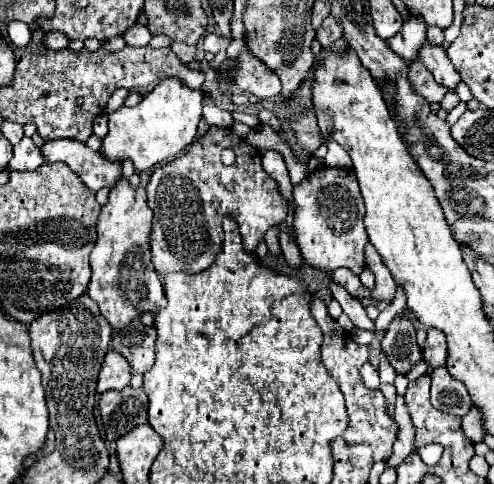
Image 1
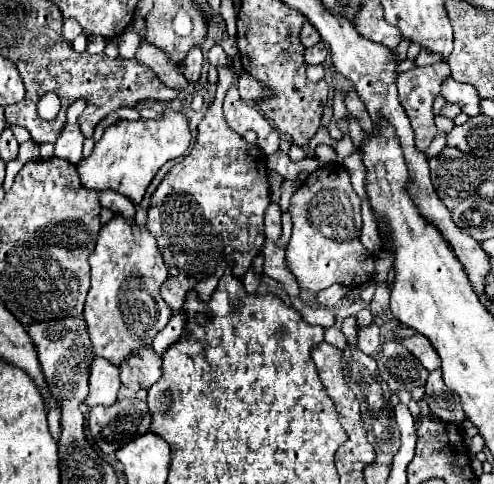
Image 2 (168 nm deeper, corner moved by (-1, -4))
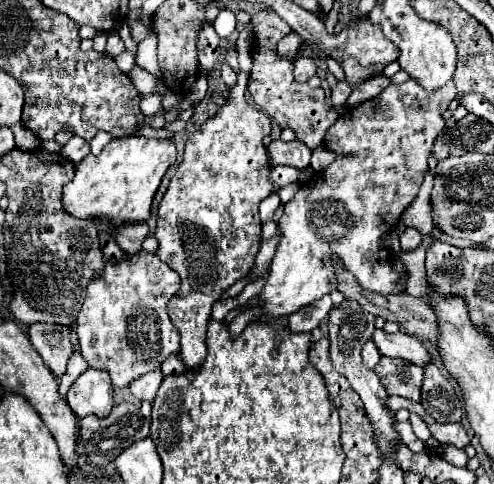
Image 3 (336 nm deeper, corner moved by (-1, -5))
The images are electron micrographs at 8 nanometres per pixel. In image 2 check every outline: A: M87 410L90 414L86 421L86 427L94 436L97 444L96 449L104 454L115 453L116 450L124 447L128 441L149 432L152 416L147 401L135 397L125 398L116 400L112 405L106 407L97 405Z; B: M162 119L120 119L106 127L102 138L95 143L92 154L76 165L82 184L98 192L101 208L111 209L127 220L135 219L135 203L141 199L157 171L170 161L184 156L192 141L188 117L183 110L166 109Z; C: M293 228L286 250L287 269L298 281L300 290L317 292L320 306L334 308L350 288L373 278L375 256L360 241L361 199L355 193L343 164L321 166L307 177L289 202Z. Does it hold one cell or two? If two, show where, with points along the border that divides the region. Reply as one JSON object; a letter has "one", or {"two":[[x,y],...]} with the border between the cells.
{"A":"one","B":{"two":[[98,192],[105,188],[113,189],[127,196],[132,202]]},"C":{"two":[[349,288],[340,282],[334,282],[317,292]]}}

